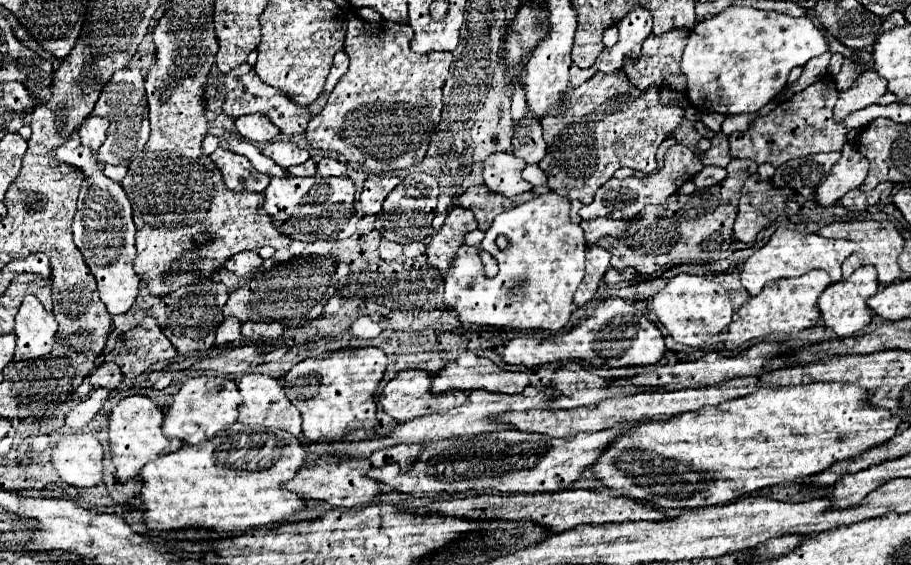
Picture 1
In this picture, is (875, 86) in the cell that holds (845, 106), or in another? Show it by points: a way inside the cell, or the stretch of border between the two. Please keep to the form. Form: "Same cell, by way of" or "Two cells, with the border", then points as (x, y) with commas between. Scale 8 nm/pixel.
Same cell, by way of (860, 92)

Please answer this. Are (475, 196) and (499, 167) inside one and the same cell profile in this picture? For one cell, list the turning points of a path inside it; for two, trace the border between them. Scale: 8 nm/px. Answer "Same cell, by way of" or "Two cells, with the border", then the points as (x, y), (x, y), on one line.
Two cells, with the border (484, 184), (487, 185), (487, 188), (494, 190), (496, 193), (501, 193), (506, 197), (521, 195), (525, 192), (530, 192), (532, 190)

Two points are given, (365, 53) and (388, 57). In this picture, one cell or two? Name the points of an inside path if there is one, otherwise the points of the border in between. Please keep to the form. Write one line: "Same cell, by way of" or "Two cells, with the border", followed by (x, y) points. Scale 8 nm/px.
Same cell, by way of (377, 56)

